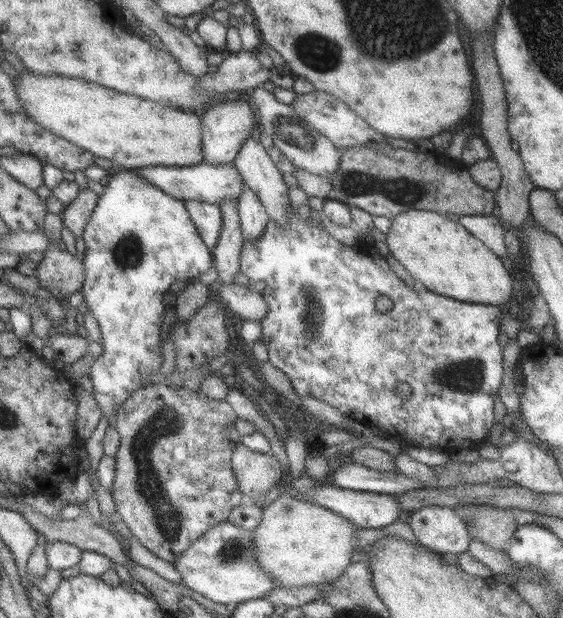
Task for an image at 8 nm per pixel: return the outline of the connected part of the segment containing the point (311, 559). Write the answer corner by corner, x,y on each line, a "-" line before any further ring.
287,492
263,508
258,526
251,532
251,541
257,564
278,586
314,586
336,580
352,563
353,536
358,529
325,506

